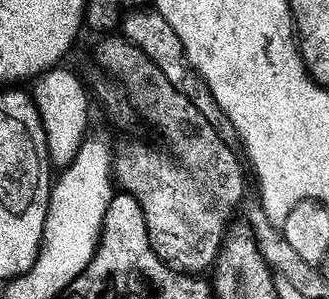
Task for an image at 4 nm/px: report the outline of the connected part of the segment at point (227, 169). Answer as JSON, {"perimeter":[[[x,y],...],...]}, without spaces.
{"perimeter":[[[117,33],[96,41],[97,63],[105,70],[102,72],[120,80],[130,104],[136,110],[138,107],[161,130],[174,157],[181,162],[181,167],[177,167],[171,156],[145,143],[137,143],[122,155],[120,152],[115,167],[116,186],[139,201],[143,221],[147,221],[147,237],[155,254],[171,269],[200,276],[216,262],[221,240],[227,231],[225,222],[233,206],[245,195],[246,164],[213,128],[211,121],[195,109],[192,101],[163,77],[163,69],[159,69],[147,53]]]}

